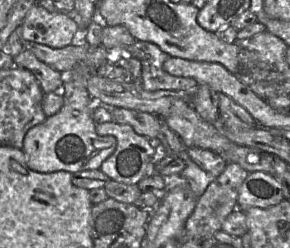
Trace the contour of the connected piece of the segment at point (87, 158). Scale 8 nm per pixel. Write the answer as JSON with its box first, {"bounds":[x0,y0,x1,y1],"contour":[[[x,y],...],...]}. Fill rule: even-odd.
{"bounds":[23,62,116,173],"contour":[[[80,62],[75,68],[64,74],[62,95],[64,103],[56,114],[47,117],[42,123],[30,128],[24,136],[23,151],[28,167],[39,173],[68,171],[77,173],[85,170],[100,169],[101,164],[113,154],[116,138],[100,136],[96,133],[93,119],[95,102],[87,91],[90,67]]]}

